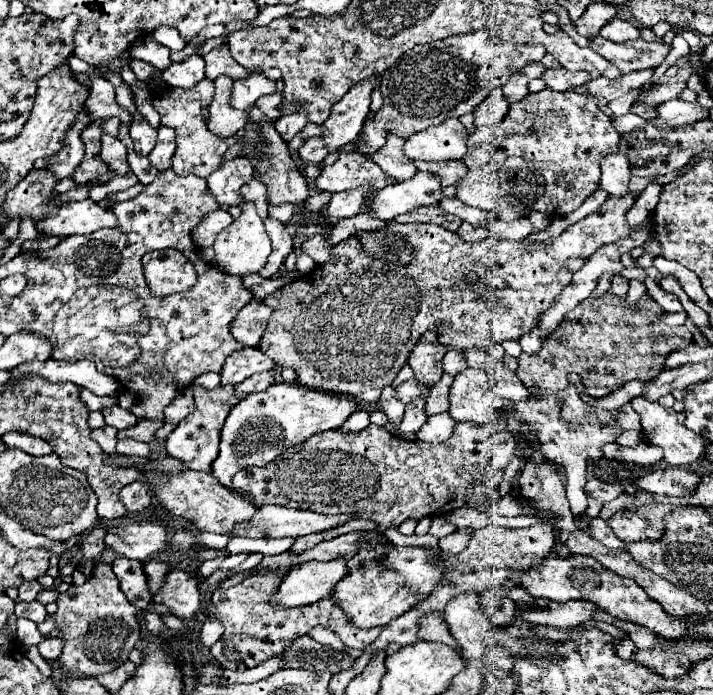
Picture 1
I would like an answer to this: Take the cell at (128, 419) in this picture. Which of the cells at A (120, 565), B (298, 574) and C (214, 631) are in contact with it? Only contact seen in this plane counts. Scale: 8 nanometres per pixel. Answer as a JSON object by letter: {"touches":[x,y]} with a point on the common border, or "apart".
{"A":"apart","B":"apart","C":"apart"}

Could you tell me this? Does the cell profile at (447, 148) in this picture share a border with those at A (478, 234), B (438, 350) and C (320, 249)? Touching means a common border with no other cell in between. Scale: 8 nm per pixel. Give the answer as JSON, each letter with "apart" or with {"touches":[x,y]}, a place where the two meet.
{"A":"apart","B":"apart","C":"apart"}

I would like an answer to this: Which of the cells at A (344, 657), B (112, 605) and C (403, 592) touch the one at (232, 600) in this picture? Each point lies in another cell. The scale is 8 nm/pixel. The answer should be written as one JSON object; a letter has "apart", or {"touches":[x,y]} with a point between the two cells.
{"A":{"touches":[292,641]},"B":"apart","C":{"touches":[348,617]}}

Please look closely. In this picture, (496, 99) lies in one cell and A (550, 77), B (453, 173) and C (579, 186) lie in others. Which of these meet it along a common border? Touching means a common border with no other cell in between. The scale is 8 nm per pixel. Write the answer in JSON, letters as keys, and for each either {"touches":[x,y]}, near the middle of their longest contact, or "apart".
{"A":"apart","B":"apart","C":{"touches":[496,124]}}

